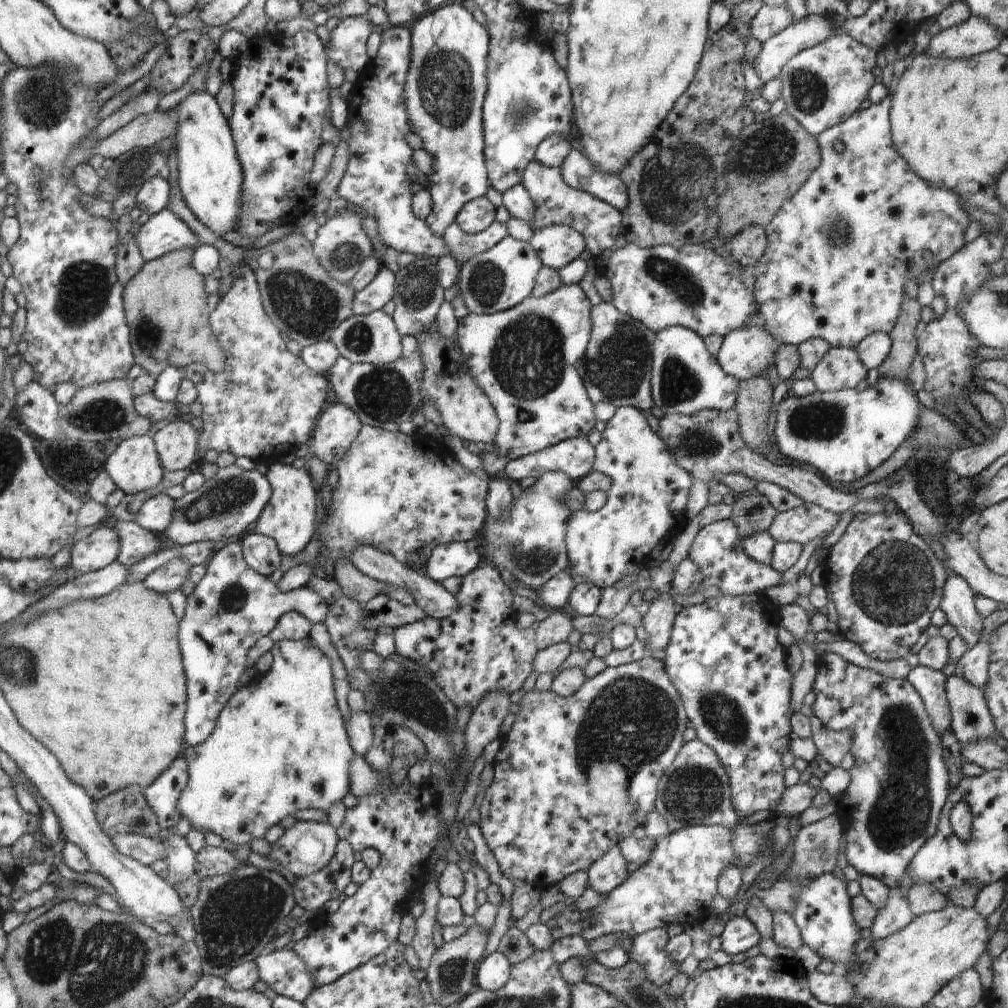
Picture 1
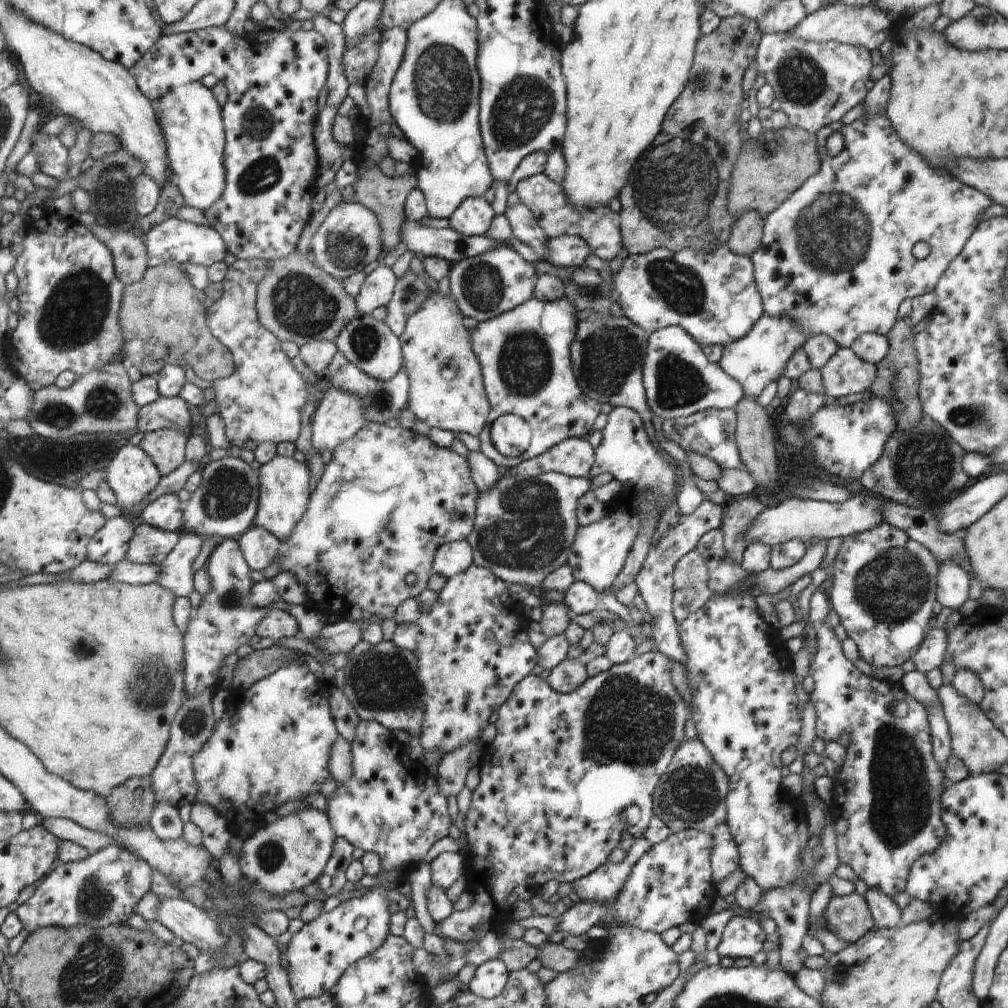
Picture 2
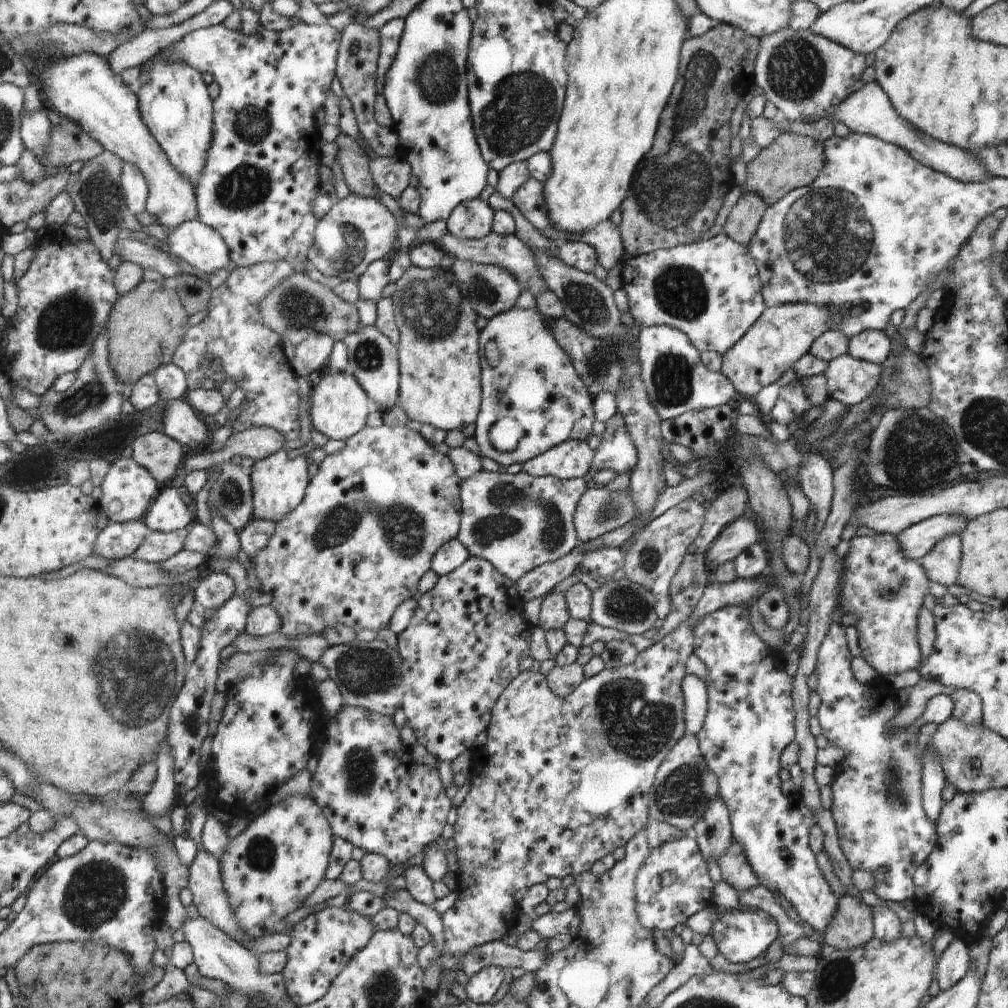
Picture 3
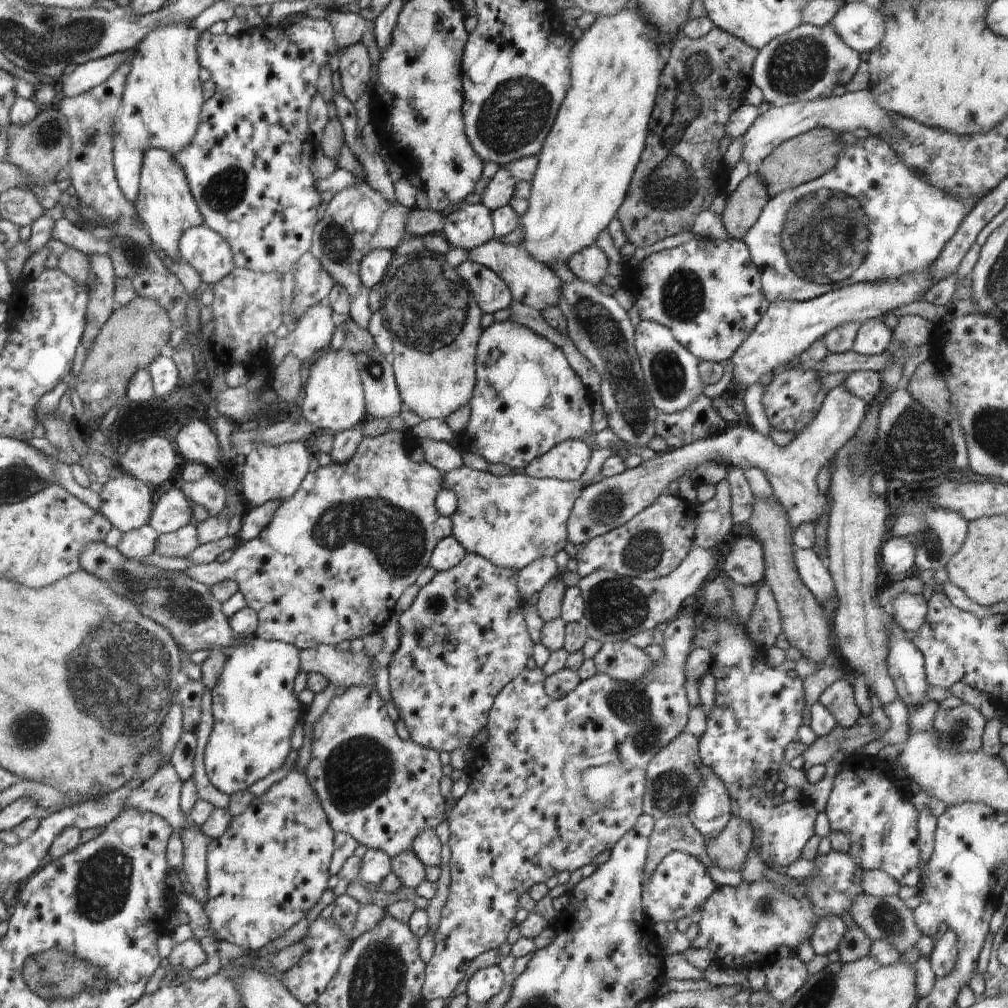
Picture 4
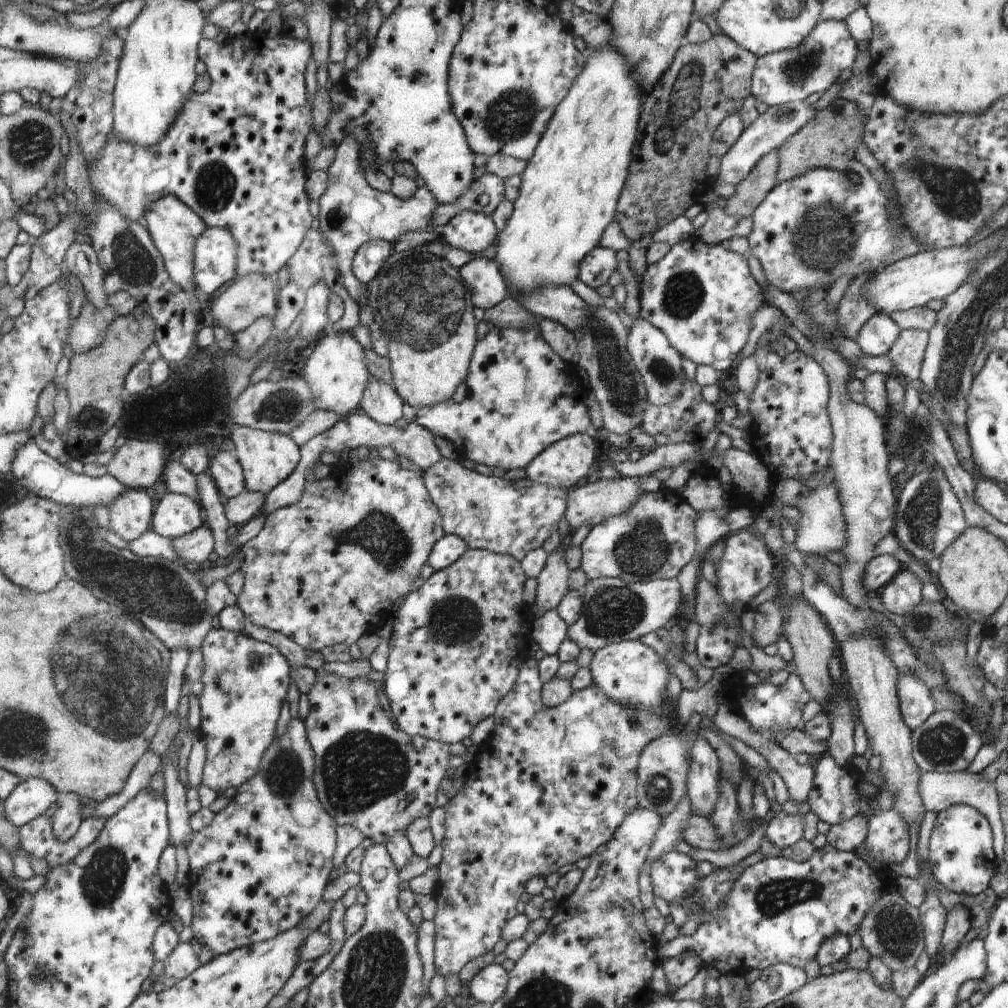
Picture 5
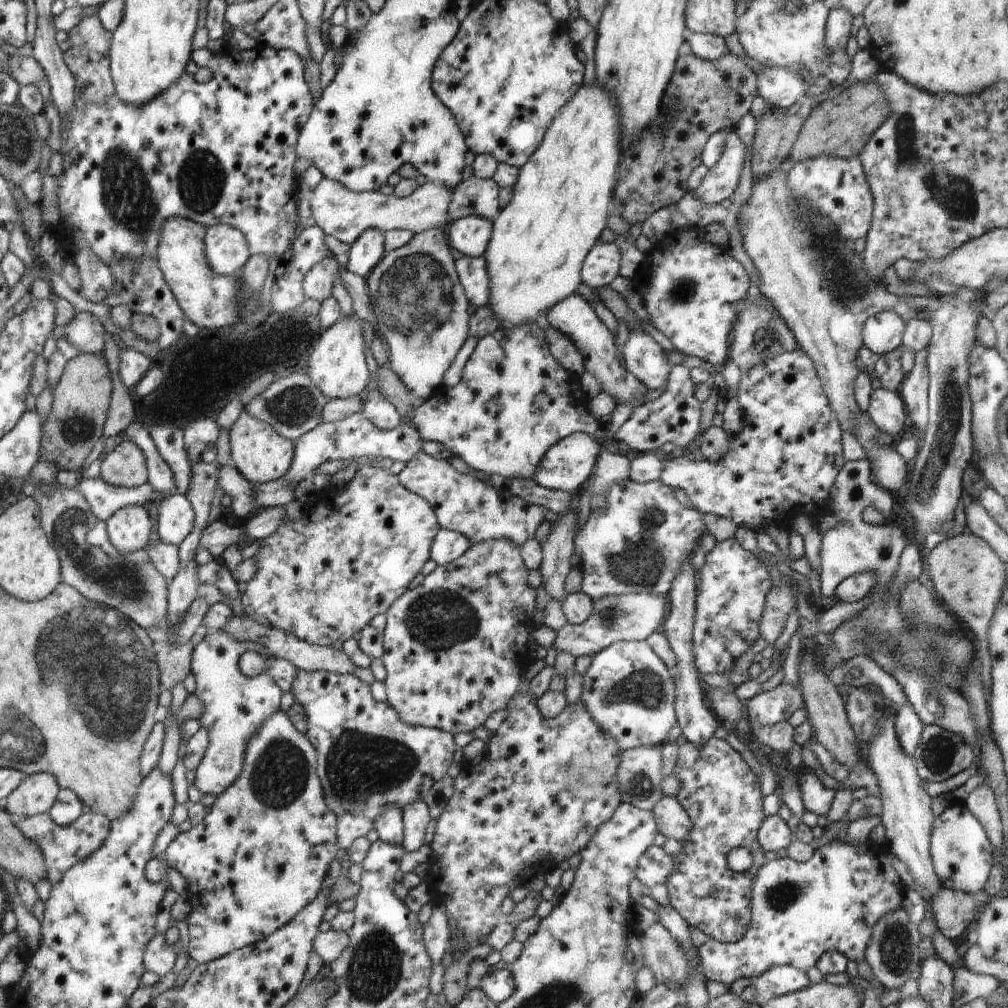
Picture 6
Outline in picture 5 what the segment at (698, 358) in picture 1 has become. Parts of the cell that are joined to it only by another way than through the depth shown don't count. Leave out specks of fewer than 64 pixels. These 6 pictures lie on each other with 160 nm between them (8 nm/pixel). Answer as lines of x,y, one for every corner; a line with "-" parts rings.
640,316
633,322
628,333
627,349
630,353
633,365
638,369
642,399
655,405
673,403
684,392
684,386
688,379
682,372
682,358
680,352
672,344
668,344
669,338
658,330
652,323

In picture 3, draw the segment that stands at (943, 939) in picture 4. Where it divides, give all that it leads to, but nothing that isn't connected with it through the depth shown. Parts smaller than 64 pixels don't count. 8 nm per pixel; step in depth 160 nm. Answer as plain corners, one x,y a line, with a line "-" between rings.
954,937
950,945
938,959
937,982
938,991
952,989
969,973
972,962
968,942

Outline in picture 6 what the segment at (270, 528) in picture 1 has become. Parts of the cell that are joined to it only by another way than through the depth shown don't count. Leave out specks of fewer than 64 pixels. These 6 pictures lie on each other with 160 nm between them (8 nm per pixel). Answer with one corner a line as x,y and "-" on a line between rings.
242,411
229,431
232,466
252,484
269,483
284,477
292,466
296,454
296,443
284,438
267,422
262,422
254,415

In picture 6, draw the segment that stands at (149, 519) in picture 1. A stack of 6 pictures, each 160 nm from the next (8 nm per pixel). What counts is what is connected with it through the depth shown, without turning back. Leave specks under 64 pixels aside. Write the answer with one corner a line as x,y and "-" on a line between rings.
170,494
160,503
158,536
163,543
179,544
194,528
195,512
184,495

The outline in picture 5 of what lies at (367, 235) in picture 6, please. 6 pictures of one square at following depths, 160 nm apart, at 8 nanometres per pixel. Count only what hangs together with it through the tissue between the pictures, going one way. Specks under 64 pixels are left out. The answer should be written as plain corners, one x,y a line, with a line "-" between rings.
385,240
365,242
353,261
353,273
363,286
367,285
394,252
393,244

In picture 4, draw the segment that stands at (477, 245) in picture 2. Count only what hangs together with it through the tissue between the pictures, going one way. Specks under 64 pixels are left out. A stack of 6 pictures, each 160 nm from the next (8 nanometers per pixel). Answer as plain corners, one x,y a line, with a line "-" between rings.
494,238
472,249
469,252
469,260
493,270
509,286
514,301
539,311
559,306
563,282
550,266
538,262
524,247
503,244

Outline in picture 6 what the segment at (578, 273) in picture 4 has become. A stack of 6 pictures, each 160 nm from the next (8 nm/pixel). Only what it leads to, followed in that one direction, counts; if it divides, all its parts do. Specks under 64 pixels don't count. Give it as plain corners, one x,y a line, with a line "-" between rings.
598,242
584,260
582,282
597,290
618,276
620,270
620,250
614,244

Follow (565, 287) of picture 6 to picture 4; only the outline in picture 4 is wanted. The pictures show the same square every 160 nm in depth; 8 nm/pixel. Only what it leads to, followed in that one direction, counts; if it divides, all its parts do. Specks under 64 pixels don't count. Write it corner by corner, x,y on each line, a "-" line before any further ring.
629,5
615,15
596,17
596,20
583,31
580,39
576,40
574,48
571,48
570,62
571,85
565,94
565,100
562,101
561,108
557,114
556,124
553,125
548,138
546,138
542,152
538,154
540,162
537,166
537,172
530,182
529,205
526,212
521,216
522,234
524,237
520,246
524,247
538,262
548,266
552,262
568,262
570,257
580,253
582,249
592,247
592,244
597,242
598,236
605,232
610,221
617,216
618,209
622,202
624,202
626,194
628,194
628,186
630,186
632,175
636,165
640,162
640,157
644,150
646,132
648,132
648,124
650,124
650,122
644,122
644,120
650,118
650,110
654,108
656,92
658,92
658,86
660,86
660,75
662,72
660,70
660,62
658,62
656,32
654,32
652,26
644,24
644,20
636,12
636,8
630,8

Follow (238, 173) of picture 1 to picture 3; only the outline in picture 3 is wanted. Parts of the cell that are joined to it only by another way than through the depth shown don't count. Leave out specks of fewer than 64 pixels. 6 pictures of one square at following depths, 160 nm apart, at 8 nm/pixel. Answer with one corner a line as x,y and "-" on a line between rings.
174,62
164,72
148,70
139,86
135,87
135,93
141,100
141,114
146,126
168,156
169,162
195,187
212,144
215,102
208,96
206,84
202,82
198,70
184,62

